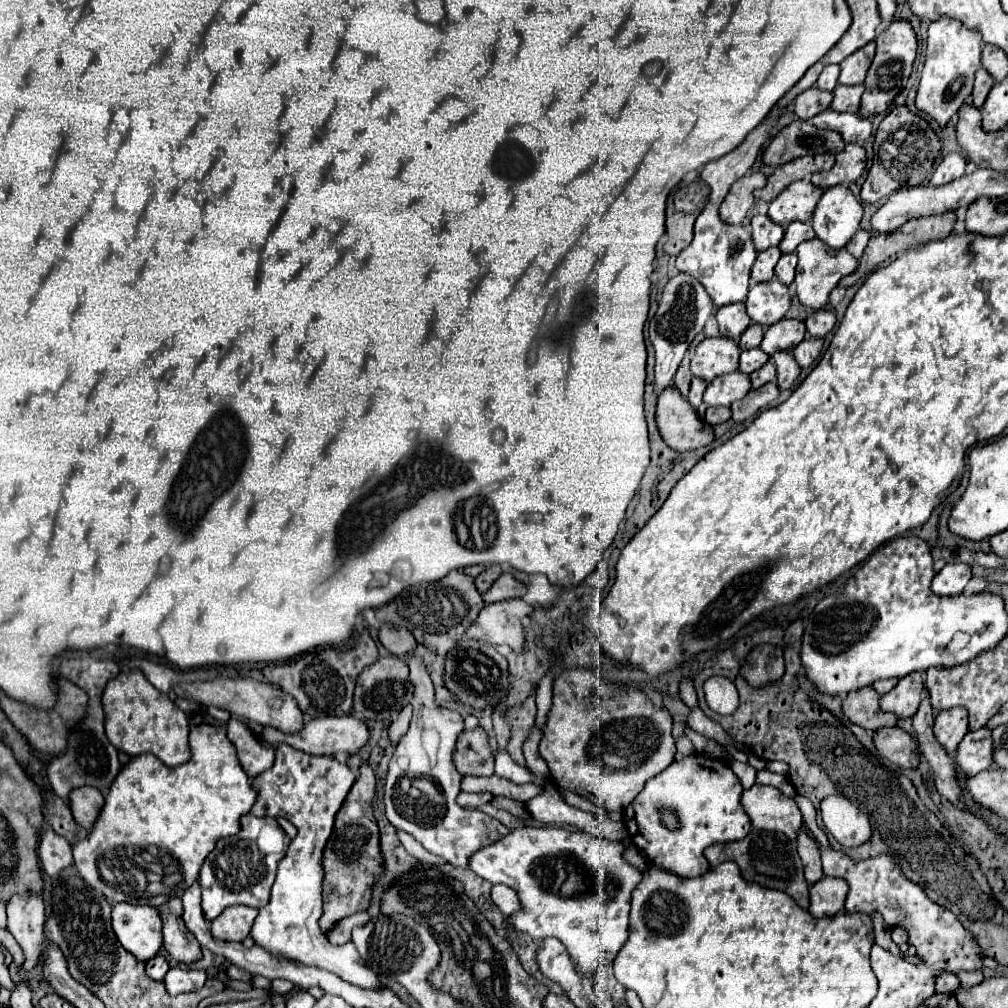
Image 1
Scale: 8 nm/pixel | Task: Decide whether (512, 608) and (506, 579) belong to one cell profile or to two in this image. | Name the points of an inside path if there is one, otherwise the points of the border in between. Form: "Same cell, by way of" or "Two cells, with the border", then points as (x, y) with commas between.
Two cells, with the border (486, 604), (496, 603), (497, 601), (505, 601), (505, 599), (522, 598)

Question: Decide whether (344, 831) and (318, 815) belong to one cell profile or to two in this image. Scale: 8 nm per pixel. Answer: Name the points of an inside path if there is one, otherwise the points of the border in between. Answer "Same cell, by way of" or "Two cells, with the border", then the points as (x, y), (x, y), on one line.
Two cells, with the border (322, 908), (323, 883), (326, 875), (322, 858), (334, 829), (335, 817), (343, 806), (353, 783), (355, 783), (357, 773)

